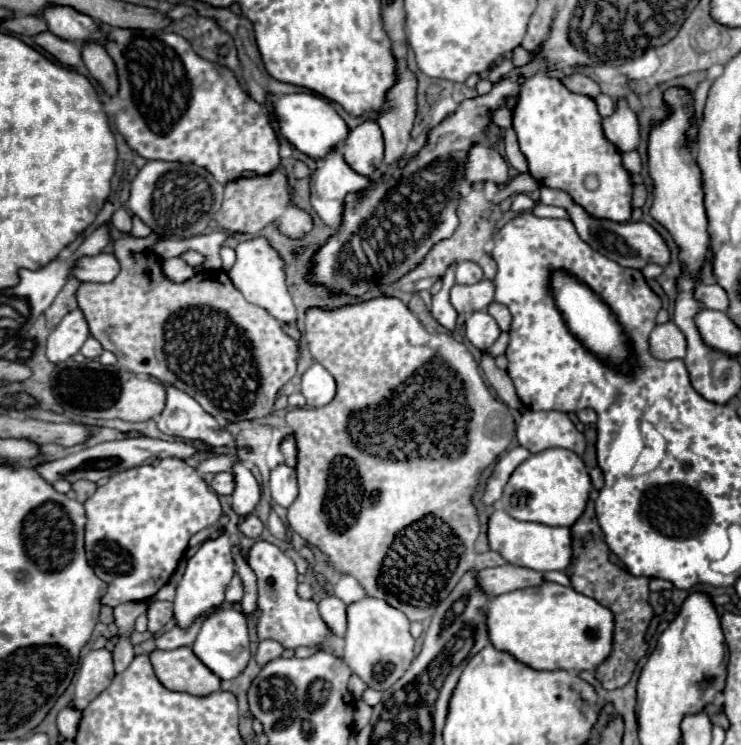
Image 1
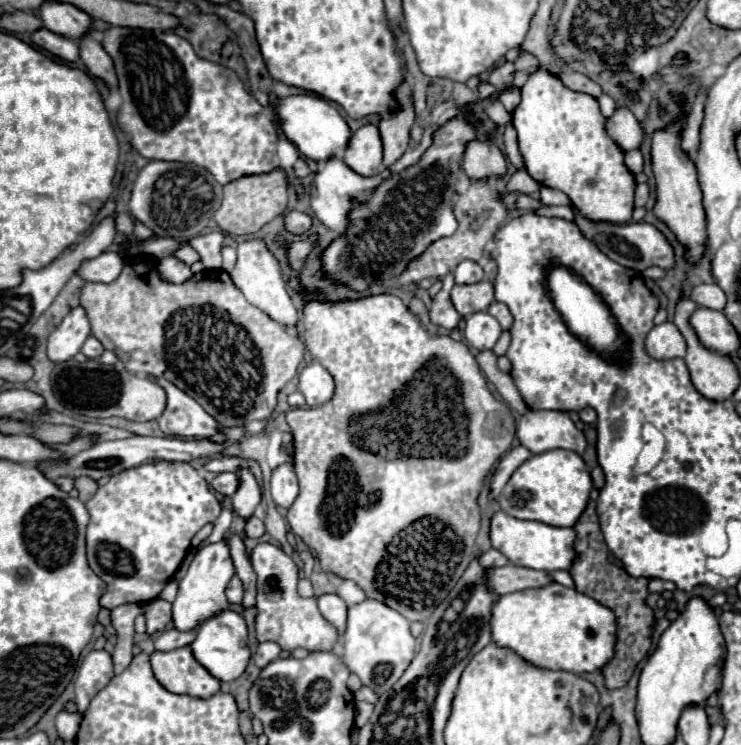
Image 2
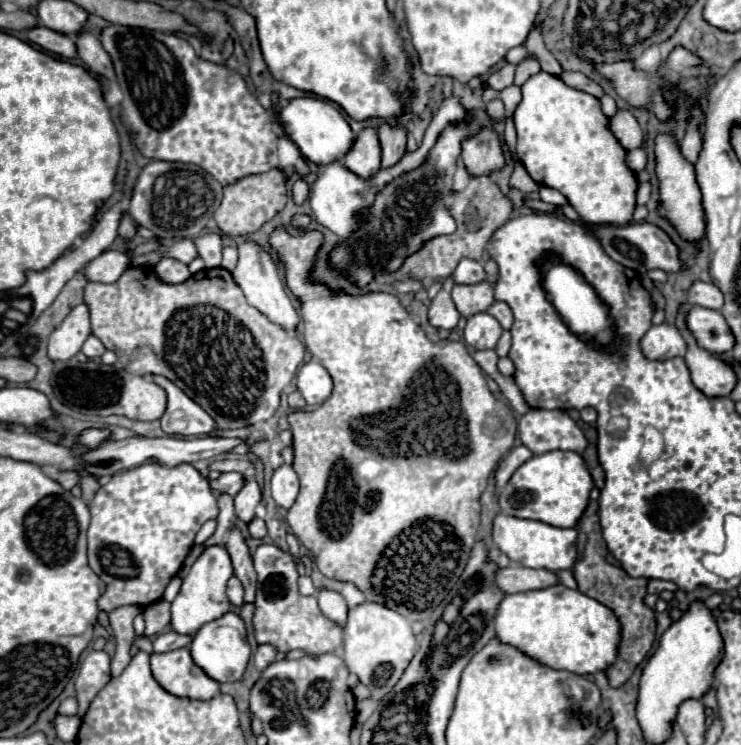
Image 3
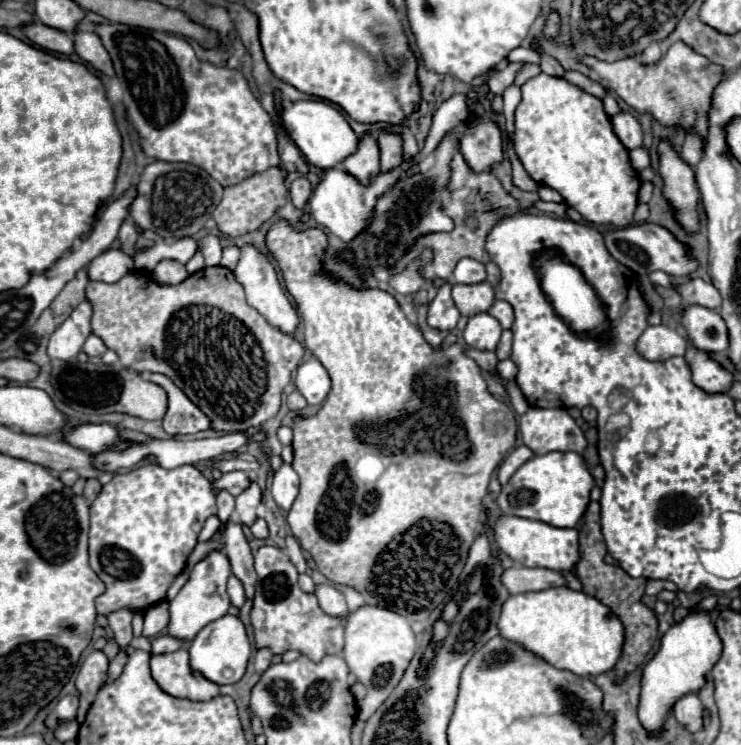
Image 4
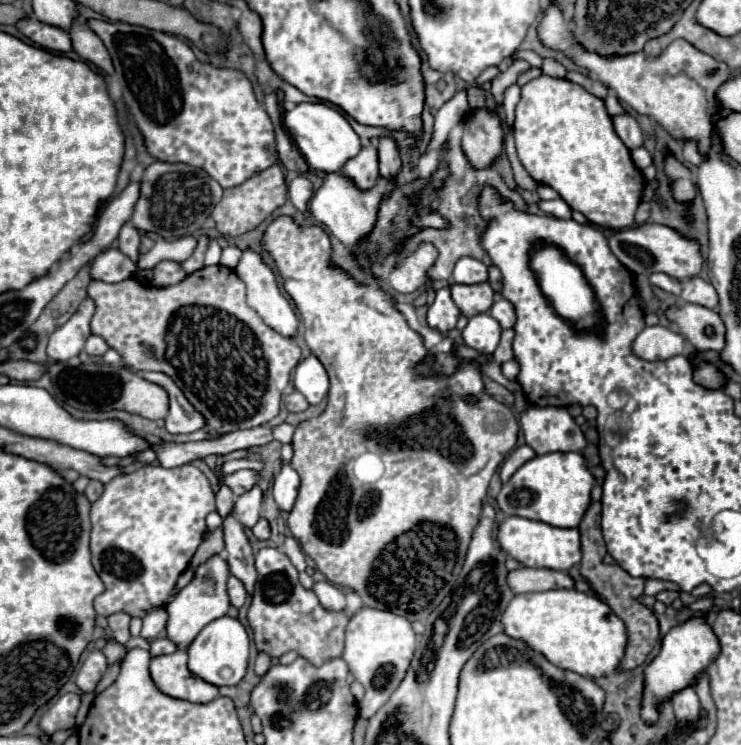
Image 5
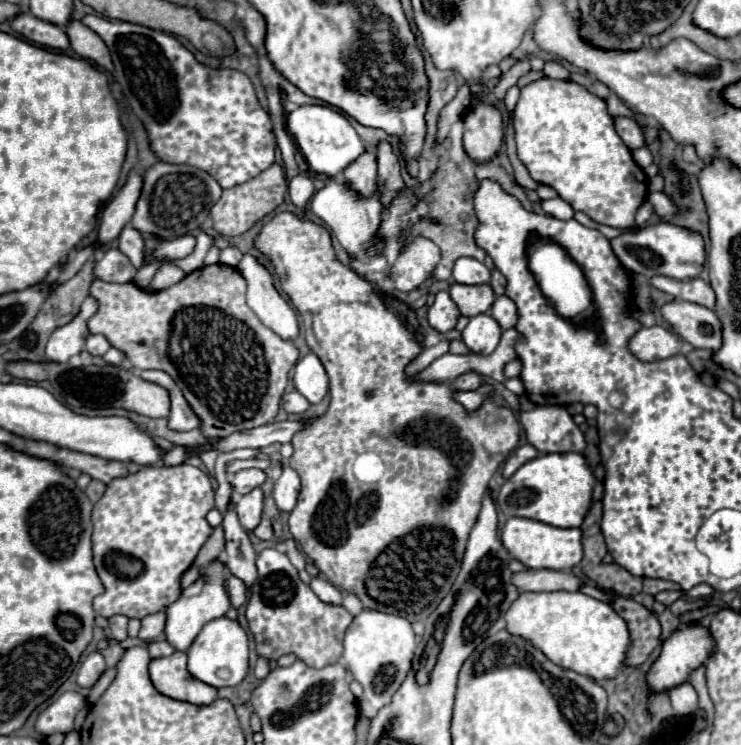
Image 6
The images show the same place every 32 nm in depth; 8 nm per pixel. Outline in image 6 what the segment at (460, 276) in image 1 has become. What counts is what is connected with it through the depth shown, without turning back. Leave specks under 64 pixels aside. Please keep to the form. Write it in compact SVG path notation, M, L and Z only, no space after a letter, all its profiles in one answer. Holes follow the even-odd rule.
M460 258L454 264L452 278L458 284L486 284L490 282L490 270L474 258Z

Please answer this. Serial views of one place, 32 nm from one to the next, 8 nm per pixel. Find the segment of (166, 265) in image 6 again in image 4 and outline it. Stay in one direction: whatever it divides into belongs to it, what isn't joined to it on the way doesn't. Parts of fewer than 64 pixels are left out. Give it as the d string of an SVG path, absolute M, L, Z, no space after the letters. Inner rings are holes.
M162 260L156 266L156 282L160 284L180 284L188 278L188 270L184 264L176 260Z

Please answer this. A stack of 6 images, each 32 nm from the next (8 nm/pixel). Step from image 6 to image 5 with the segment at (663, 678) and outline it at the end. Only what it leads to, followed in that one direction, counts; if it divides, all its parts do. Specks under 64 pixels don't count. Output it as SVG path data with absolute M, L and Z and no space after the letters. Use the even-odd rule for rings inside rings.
M694 616L674 626L662 638L658 656L644 670L644 694L642 694L642 710L640 710L642 720L648 726L654 726L660 718L660 706L664 702L670 702L672 696L682 692L684 688L694 688L698 684L700 672L706 672L708 666L718 658L718 654L720 654L720 642L704 616Z

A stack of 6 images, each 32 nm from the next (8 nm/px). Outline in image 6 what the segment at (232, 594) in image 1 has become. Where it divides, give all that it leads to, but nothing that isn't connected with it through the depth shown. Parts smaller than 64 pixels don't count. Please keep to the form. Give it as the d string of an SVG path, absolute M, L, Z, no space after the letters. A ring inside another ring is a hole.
M236 576L228 578L228 596L230 596L230 602L234 608L240 608L246 602L246 586L240 578L236 578Z

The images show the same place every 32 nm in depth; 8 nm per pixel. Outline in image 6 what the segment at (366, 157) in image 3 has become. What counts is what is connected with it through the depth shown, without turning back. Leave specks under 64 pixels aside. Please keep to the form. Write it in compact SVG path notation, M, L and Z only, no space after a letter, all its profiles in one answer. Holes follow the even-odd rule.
M366 148L344 168L340 178L362 196L370 196L376 190L376 150Z

